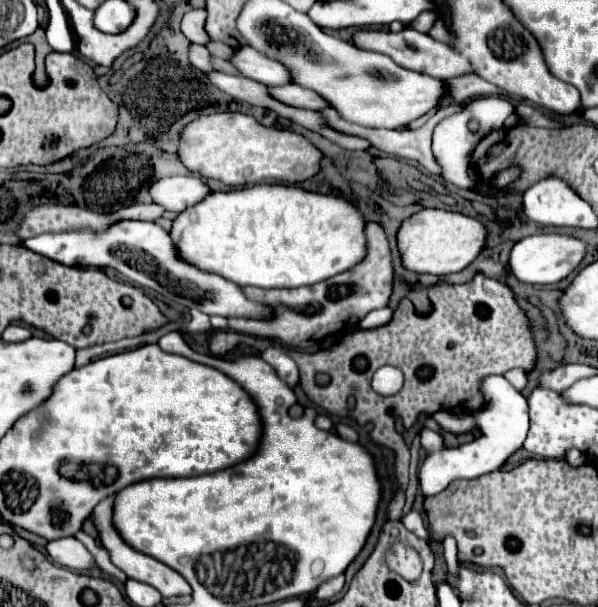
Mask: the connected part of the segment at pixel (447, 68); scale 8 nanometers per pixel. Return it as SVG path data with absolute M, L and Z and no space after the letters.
M405 26L401 32L391 32L385 28L363 28L353 34L353 42L359 48L389 56L393 62L397 62L399 66L403 66L407 70L429 74L439 80L447 80L447 78L455 78L455 76L471 72L471 64L461 54L453 52L447 44L429 38L429 34L421 34L409 26Z

